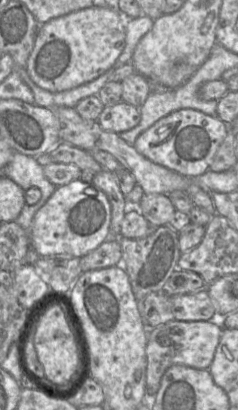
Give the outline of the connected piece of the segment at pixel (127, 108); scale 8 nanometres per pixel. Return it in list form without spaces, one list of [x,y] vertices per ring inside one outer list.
[[[121,101],[111,106],[104,106],[97,122],[105,131],[121,133],[137,126],[140,120],[140,109]]]

